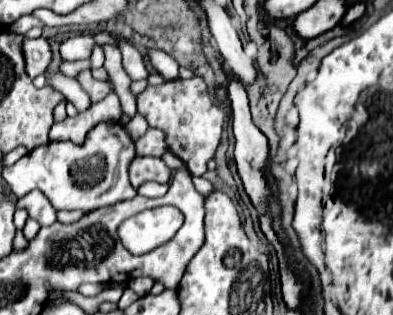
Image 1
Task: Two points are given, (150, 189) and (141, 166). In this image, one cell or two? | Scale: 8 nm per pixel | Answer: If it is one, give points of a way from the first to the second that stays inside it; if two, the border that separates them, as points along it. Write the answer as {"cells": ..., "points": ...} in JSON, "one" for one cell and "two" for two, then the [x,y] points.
{"cells":"two","points":[[138,190],[138,187],[140,187],[140,185],[143,185],[148,181],[169,184]]}

